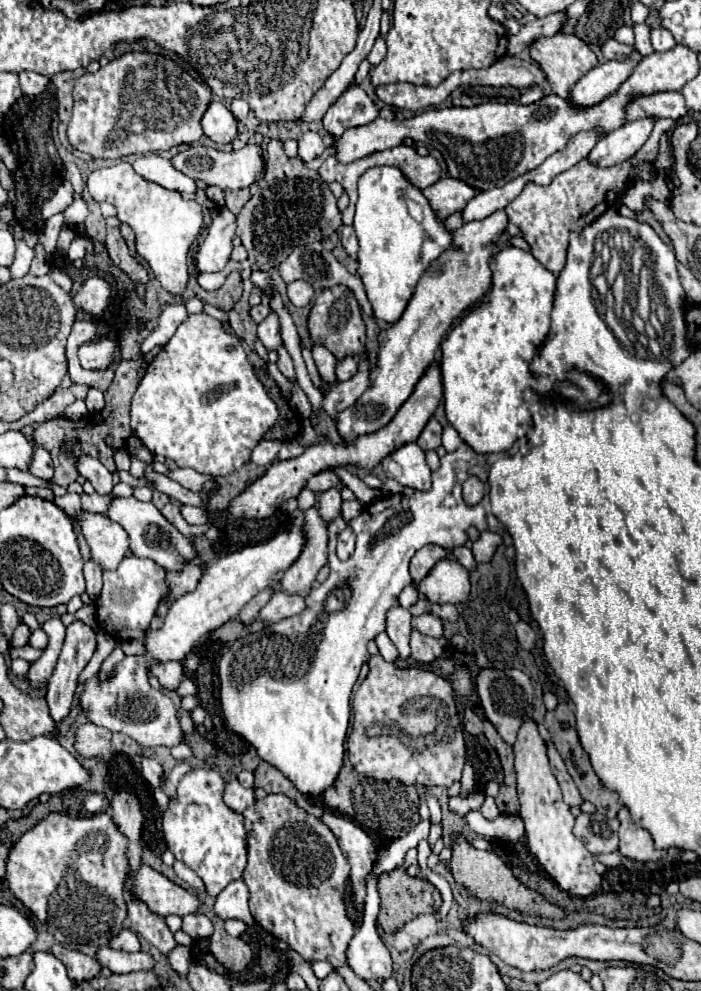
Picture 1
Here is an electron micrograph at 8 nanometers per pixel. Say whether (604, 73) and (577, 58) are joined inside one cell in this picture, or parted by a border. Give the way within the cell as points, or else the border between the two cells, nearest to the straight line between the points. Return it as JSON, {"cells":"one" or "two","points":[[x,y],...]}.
{"cells":"two","points":[[567,99],[570,90],[576,85],[576,82],[592,70],[592,68],[595,68],[601,61]]}

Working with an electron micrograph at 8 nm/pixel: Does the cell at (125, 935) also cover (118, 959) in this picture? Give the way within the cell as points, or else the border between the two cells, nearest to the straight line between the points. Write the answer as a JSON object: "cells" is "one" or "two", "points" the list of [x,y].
{"cells":"two","points":[[109,946],[115,948],[116,950],[125,950],[126,952],[141,951]]}

